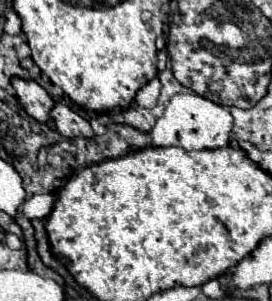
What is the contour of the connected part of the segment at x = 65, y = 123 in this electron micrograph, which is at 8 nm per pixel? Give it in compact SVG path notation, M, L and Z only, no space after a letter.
M55 104L49 116L51 116L53 128L57 128L59 134L69 136L69 138L75 138L75 136L93 138L93 130L91 130L89 122L85 118L81 118L77 112L73 112L69 106Z

